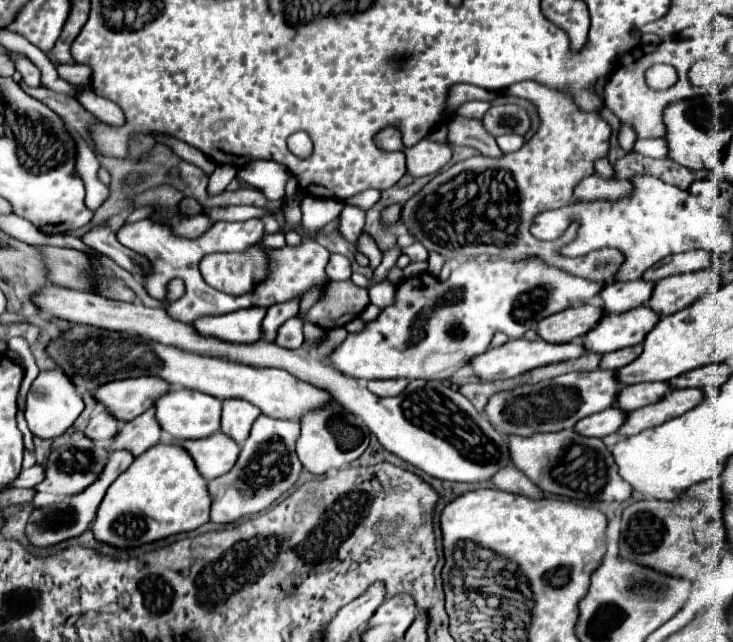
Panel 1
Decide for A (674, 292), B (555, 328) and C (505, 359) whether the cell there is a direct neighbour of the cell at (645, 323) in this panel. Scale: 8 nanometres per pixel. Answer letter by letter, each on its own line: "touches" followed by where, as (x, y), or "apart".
A: touches (653, 310)
B: touches (592, 327)
C: touches (582, 345)

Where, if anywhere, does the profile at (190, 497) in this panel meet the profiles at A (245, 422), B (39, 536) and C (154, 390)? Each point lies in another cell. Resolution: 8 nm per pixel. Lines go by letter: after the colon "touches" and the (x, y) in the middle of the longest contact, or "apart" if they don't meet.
A: apart
B: touches (106, 491)
C: apart

